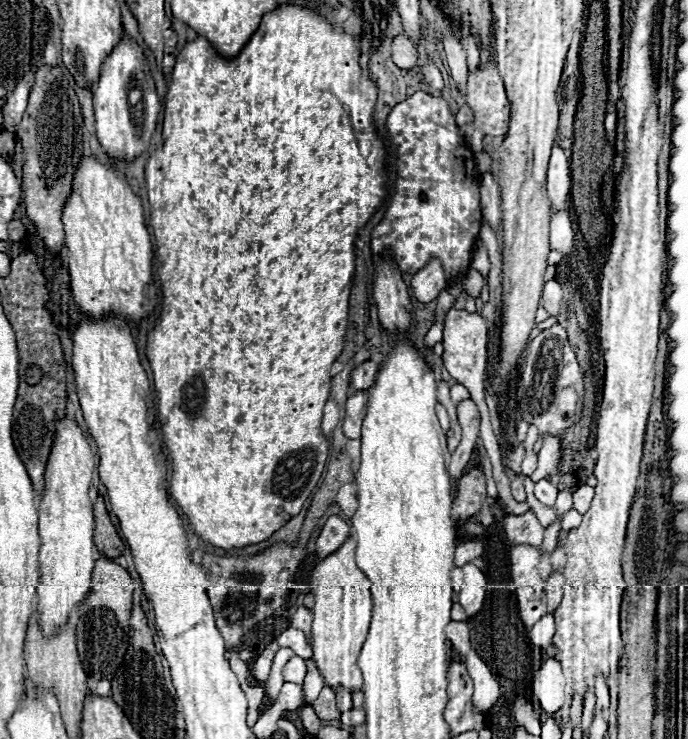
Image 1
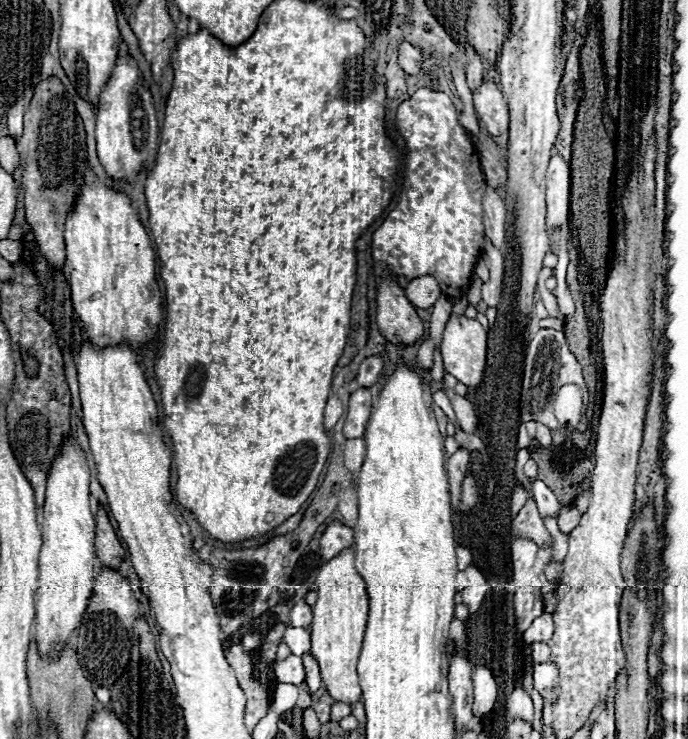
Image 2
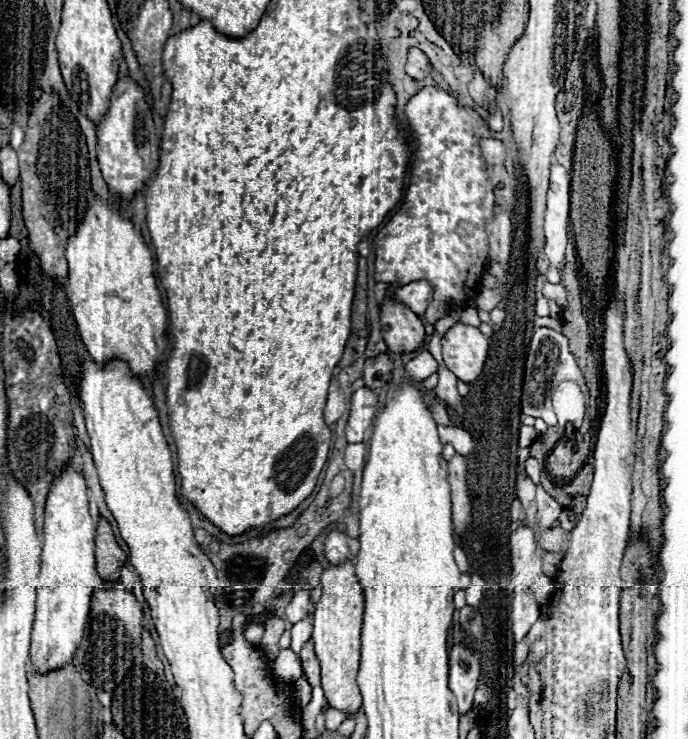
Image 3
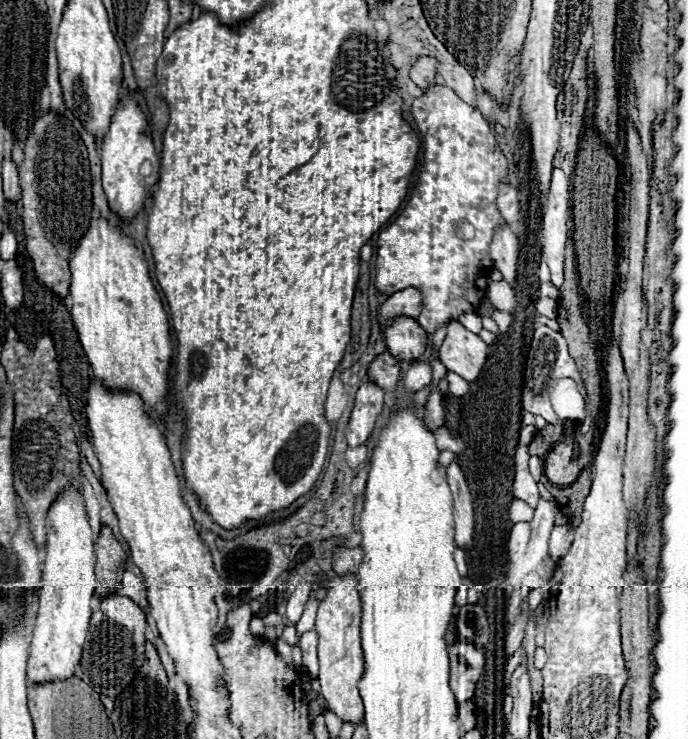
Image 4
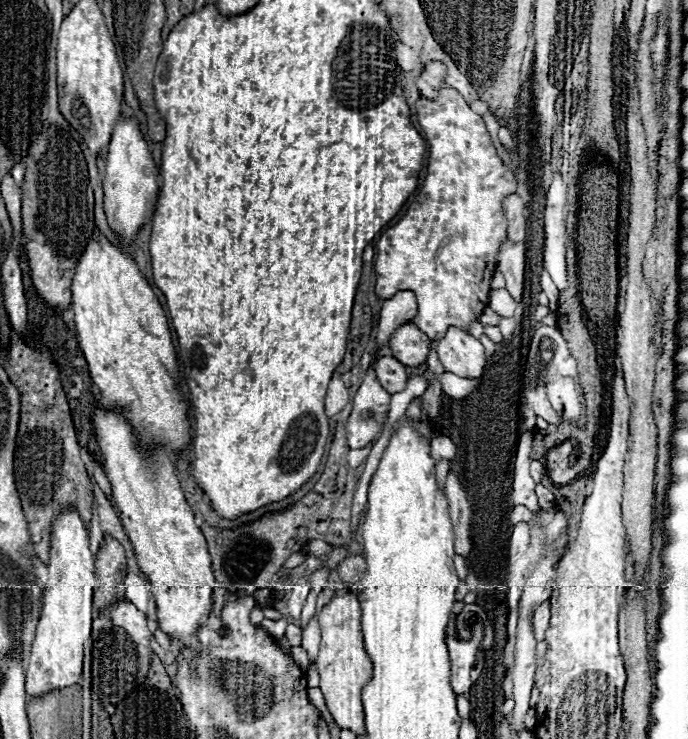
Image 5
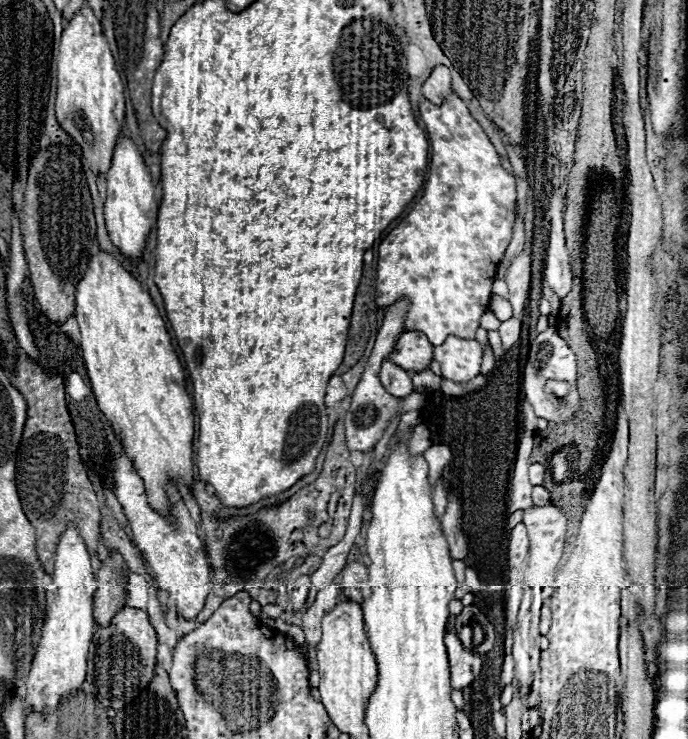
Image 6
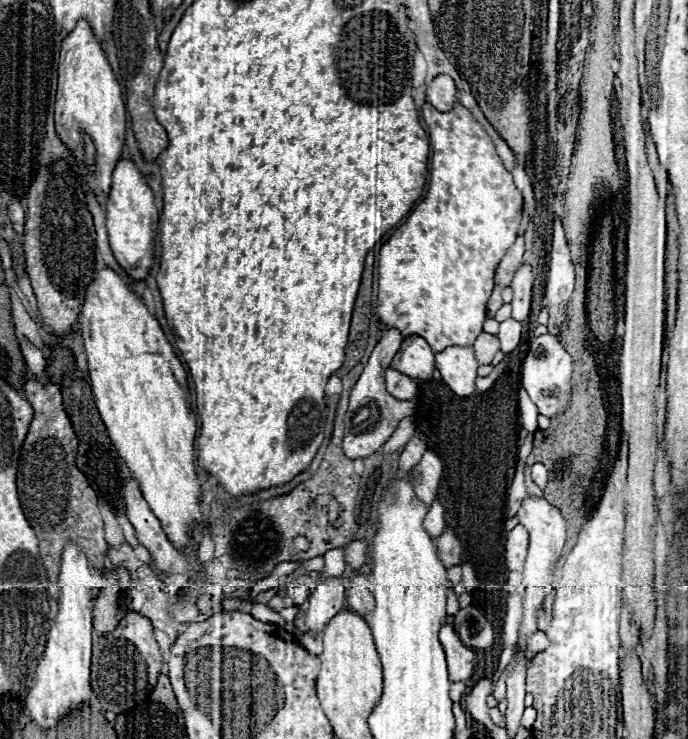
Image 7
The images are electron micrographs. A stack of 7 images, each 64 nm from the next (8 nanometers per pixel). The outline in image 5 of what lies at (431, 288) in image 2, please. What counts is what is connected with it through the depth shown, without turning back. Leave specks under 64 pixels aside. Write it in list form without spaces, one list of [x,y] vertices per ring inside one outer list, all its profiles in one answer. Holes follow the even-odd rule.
[[[410,290],[398,292],[394,294],[390,300],[382,302],[382,310],[380,310],[380,322],[378,322],[378,348],[386,346],[390,340],[390,334],[400,326],[406,324],[408,320],[412,320],[418,312],[418,304],[416,304],[416,296]]]

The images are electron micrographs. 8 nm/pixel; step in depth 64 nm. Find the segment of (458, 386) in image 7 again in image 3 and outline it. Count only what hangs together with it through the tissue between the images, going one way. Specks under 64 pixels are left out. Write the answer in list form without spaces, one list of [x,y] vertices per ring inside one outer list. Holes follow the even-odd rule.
[[[456,322],[442,338],[442,356],[446,368],[470,384],[484,368],[488,338],[476,326]]]

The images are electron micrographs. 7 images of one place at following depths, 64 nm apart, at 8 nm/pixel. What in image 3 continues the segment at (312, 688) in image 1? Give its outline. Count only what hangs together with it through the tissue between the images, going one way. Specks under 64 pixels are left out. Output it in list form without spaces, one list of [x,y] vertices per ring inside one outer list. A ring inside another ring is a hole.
[[[312,640],[306,642],[306,646],[302,648],[300,660],[302,660],[302,668],[304,668],[304,674],[306,674],[306,680],[310,682],[310,686],[320,686],[320,662],[314,654]]]

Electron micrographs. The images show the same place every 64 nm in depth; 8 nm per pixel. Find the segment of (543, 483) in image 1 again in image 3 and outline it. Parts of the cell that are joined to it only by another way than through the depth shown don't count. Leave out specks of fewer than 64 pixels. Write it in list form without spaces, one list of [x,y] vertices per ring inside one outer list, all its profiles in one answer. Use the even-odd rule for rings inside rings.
[[[542,484],[536,486],[536,502],[538,502],[538,514],[536,514],[536,520],[540,524],[540,528],[550,528],[560,512],[562,512],[562,504],[558,504],[544,488]]]

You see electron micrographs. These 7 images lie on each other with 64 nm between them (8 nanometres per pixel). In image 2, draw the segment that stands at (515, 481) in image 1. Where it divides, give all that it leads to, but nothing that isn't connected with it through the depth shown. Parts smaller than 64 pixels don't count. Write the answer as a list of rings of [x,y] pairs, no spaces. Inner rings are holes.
[[[518,484],[514,486],[514,492],[512,492],[512,516],[516,516],[524,504],[526,504],[526,490]]]

